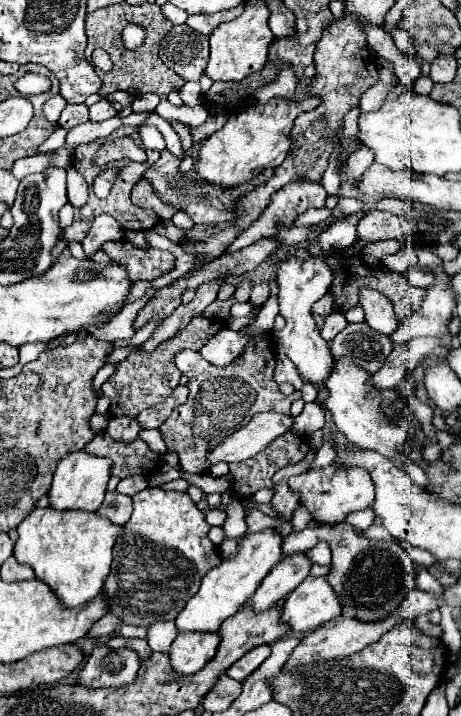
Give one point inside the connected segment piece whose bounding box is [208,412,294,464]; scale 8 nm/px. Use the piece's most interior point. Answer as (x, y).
(263, 428)

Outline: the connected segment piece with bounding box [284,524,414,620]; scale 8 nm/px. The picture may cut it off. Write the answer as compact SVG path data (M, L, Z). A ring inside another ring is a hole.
M348 524L334 526L306 526L284 538L284 554L306 552L319 542L328 542L332 548L332 572L326 576L338 598L342 600L342 614L358 620L384 620L392 610L404 602L408 590L414 588L414 562L400 542L368 540Z

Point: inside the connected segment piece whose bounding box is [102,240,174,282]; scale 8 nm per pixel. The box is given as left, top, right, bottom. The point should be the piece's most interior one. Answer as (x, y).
(146, 265)

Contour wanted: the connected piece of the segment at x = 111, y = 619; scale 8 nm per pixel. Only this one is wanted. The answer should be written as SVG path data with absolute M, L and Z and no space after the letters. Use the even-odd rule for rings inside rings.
M108 614L108 616L104 616L102 620L98 620L98 622L94 624L94 628L90 630L88 636L94 636L94 638L106 638L106 636L114 634L114 632L118 630L118 626L122 626L120 620L116 620L116 616Z

